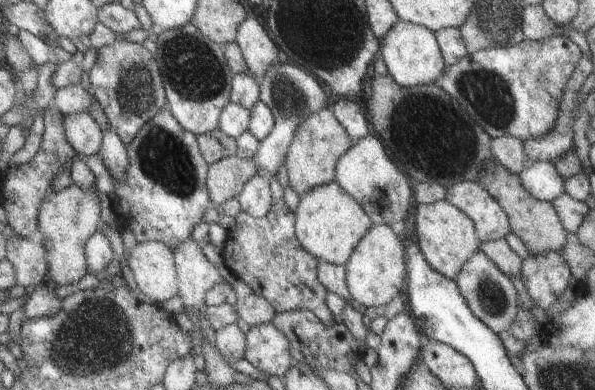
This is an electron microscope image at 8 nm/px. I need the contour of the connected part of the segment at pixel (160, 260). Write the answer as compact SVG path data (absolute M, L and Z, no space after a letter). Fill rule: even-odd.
M143 240L129 250L128 261L124 267L131 288L145 300L159 304L177 294L177 276L173 263L173 252L160 241Z

